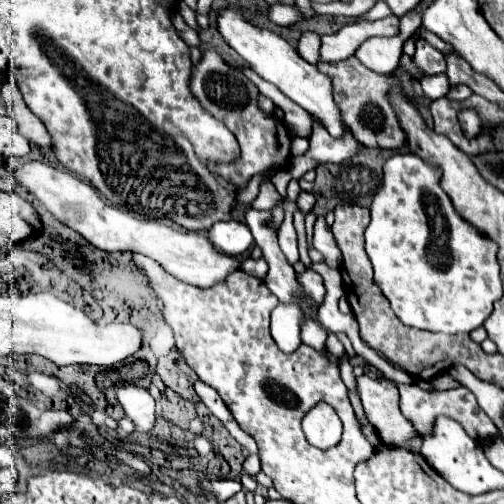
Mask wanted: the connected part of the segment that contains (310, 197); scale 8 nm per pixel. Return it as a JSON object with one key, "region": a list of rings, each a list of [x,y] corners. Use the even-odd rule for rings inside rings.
{"region":[[[300,190],[298,198],[296,198],[296,206],[306,214],[306,212],[314,206],[314,194],[312,194],[312,192],[304,192],[304,190]]]}

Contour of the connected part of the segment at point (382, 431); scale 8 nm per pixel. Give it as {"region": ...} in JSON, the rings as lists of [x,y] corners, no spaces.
{"region":[[[364,374],[356,382],[364,412],[386,446],[398,448],[408,436],[416,434],[400,412],[399,391],[393,381],[372,379]]]}

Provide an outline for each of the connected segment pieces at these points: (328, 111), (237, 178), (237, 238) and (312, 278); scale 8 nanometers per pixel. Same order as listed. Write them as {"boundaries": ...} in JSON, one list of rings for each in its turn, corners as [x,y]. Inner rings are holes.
{"boundaries":[[[[222,10],[218,14],[218,30],[224,40],[252,66],[252,70],[262,76],[266,82],[272,82],[284,96],[300,104],[314,120],[318,120],[334,138],[344,138],[350,130],[344,124],[342,112],[334,102],[332,82],[326,74],[322,74],[314,64],[306,62],[298,50],[294,50],[284,38],[270,30],[262,30],[244,22],[244,18],[234,10]]],[[[206,50],[198,66],[194,66],[190,88],[200,104],[214,114],[214,118],[222,120],[230,132],[234,132],[242,156],[234,164],[218,164],[212,166],[216,174],[230,180],[238,188],[244,188],[248,180],[262,172],[262,170],[288,170],[290,164],[290,136],[288,130],[276,120],[272,114],[264,114],[256,106],[258,90],[256,86],[244,76],[242,70],[230,68],[214,50]]],[[[236,220],[214,224],[208,230],[208,240],[214,244],[216,250],[222,250],[230,256],[244,254],[254,242],[250,228],[246,228],[246,224],[236,222]]],[[[306,270],[306,272],[302,272],[300,276],[298,276],[298,280],[300,280],[300,284],[302,284],[302,288],[304,288],[304,292],[308,292],[308,296],[312,296],[312,300],[316,302],[316,306],[322,302],[322,298],[324,298],[324,284],[322,284],[322,276],[316,272],[316,270]]]]}

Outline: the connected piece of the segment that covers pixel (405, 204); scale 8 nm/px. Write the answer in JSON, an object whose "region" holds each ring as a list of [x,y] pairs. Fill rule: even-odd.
{"region":[[[396,154],[384,164],[382,188],[370,206],[372,220],[366,228],[366,254],[374,266],[374,282],[388,298],[394,314],[408,326],[468,334],[484,324],[492,312],[492,304],[502,296],[500,266],[496,260],[496,242],[472,228],[454,208],[450,196],[438,186],[438,172],[414,154]]]}

